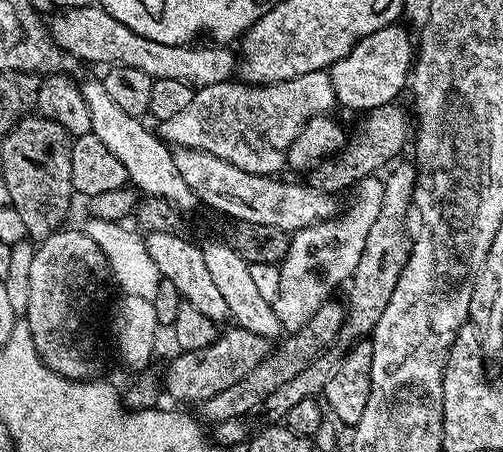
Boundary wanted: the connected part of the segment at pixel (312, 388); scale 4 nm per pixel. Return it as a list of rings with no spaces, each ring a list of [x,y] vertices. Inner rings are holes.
[[[401,160],[393,164],[387,170],[388,177],[384,182],[384,199],[378,219],[374,221],[373,227],[366,238],[366,247],[362,250],[362,257],[358,267],[354,269],[348,289],[347,309],[342,323],[342,331],[334,345],[331,345],[325,353],[318,355],[310,367],[298,371],[294,379],[282,383],[270,399],[266,399],[262,406],[263,412],[268,412],[272,419],[282,419],[295,407],[301,399],[319,398],[323,394],[326,383],[330,383],[330,375],[338,371],[338,363],[343,359],[345,353],[358,341],[371,338],[378,319],[382,319],[382,311],[386,311],[386,303],[390,303],[390,295],[394,295],[394,287],[408,262],[409,242],[404,242],[404,216],[410,213],[410,202],[412,199],[412,188],[416,186],[416,174],[418,172],[411,160]]]

